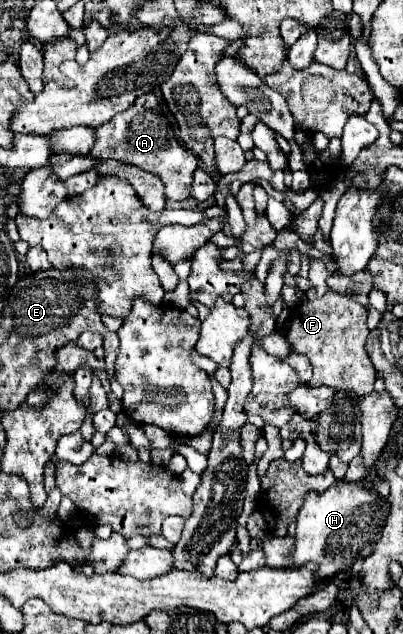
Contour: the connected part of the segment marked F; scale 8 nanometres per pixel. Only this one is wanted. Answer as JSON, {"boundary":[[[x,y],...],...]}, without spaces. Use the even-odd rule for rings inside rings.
{"boundary":[[[328,290],[320,298],[304,300],[290,308],[290,324],[286,330],[286,340],[296,354],[308,356],[314,374],[308,382],[310,386],[332,386],[340,390],[352,390],[358,396],[374,392],[374,366],[364,348],[368,338],[366,326],[368,312],[364,306],[354,302],[348,294]]]}

